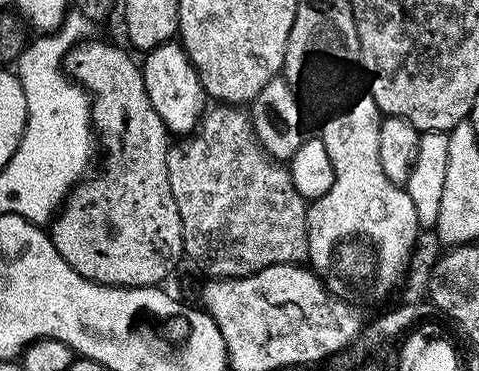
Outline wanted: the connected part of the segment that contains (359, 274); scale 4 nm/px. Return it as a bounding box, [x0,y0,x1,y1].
[307,95,421,303]

